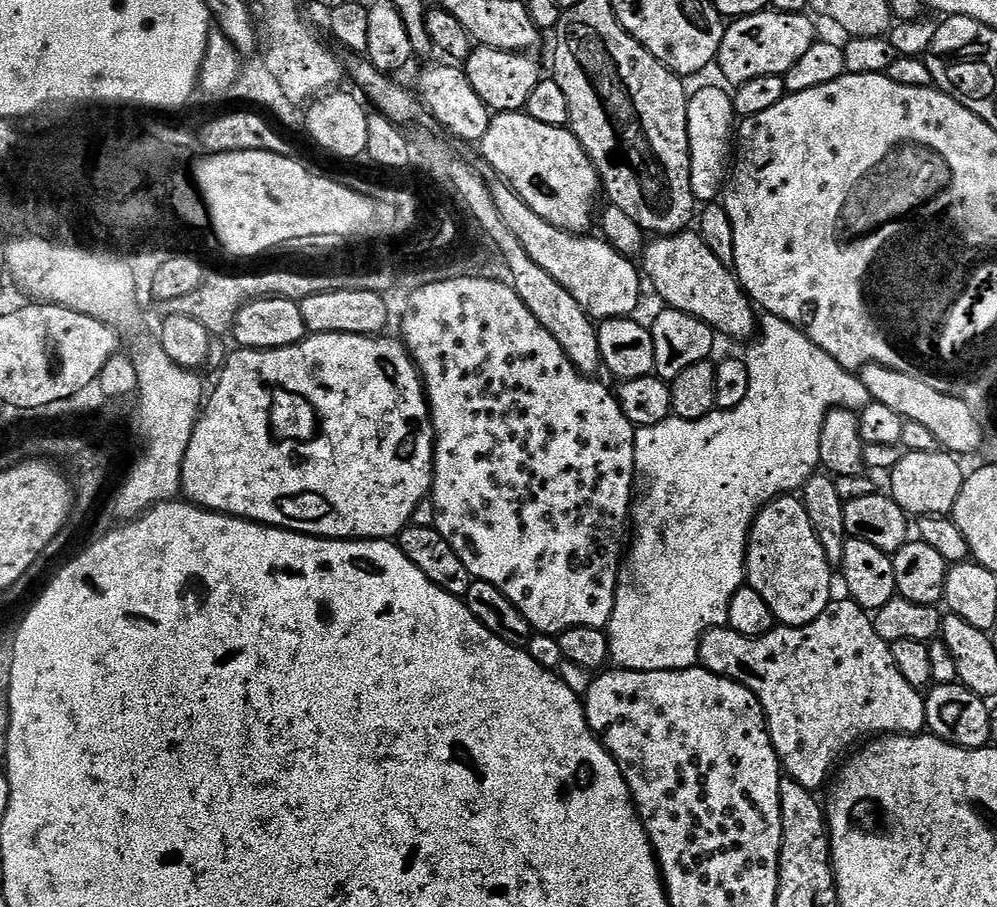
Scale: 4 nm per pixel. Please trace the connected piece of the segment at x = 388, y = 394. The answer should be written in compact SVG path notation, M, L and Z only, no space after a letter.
M317 332L304 337L303 342L285 348L274 350L254 350L240 348L224 364L220 372L220 381L216 389L211 389L206 403L202 408L202 415L196 421L196 429L190 438L190 446L186 446L186 458L182 462L182 478L180 486L183 495L197 508L207 508L209 512L222 512L226 516L238 516L251 520L257 524L266 524L269 528L285 528L287 532L300 532L303 536L323 536L326 540L392 540L399 537L405 528L413 523L412 515L420 508L420 503L429 499L432 490L432 453L436 450L436 435L432 429L432 411L428 408L428 395L424 392L424 382L420 379L420 372L416 368L412 356L399 339L391 340L388 334L363 336L362 334L334 334L333 332Z

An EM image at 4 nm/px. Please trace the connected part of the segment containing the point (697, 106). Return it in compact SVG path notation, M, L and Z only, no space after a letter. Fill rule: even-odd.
M704 86L689 95L687 136L691 156L690 184L691 192L699 203L713 203L725 187L734 146L735 124L730 92L716 86Z

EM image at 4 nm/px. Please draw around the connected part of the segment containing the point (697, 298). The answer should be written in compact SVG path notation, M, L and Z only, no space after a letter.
M685 230L676 233L675 236L661 236L653 239L642 253L643 260L642 272L647 283L661 296L667 307L676 308L679 312L685 312L698 318L703 324L709 324L712 331L721 337L729 336L732 340L748 342L757 335L757 309L749 300L747 292L740 287L735 271L729 265L718 262L718 258L714 258L714 254L708 249L706 242L695 231Z

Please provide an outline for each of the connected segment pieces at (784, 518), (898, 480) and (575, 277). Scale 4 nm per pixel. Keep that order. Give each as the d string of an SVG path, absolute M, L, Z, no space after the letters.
M792 494L779 496L756 515L756 521L753 522L748 535L746 584L762 596L781 625L801 628L804 624L814 622L814 618L818 618L818 614L822 614L822 610L828 608L834 599L832 572L833 565L828 563L826 554L818 542L818 534L814 534L814 526L810 526L810 514L806 514L803 499Z
M943 450L934 452L905 451L901 455L898 466L890 473L892 489L890 495L902 506L909 517L948 516L954 502L958 502L958 494L964 485L965 469L960 469L961 461L953 453Z
M493 183L491 190L503 222L518 238L526 254L570 292L586 315L596 322L631 317L639 306L642 272L637 265L636 268L632 265L635 263L629 257L618 254L618 250L611 248L603 238L595 240L592 234L567 232L546 222L546 218L538 218L538 214L534 214L534 210L530 210L507 183Z

